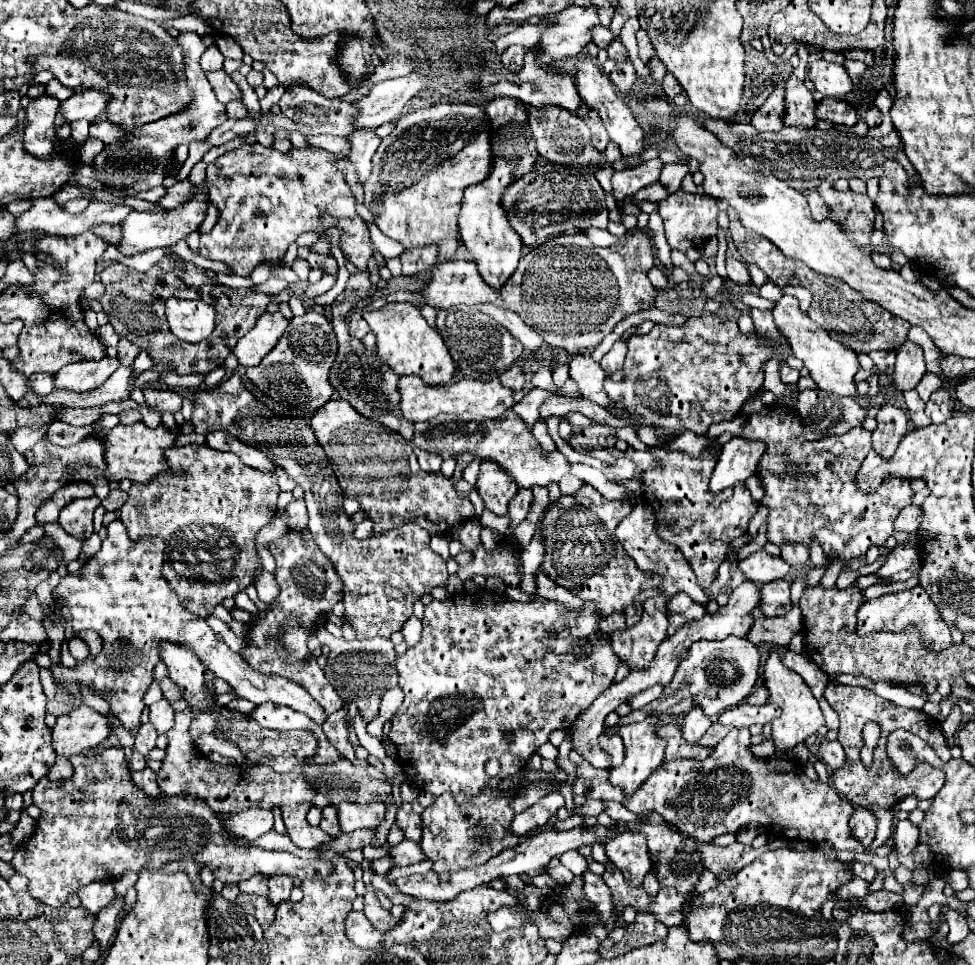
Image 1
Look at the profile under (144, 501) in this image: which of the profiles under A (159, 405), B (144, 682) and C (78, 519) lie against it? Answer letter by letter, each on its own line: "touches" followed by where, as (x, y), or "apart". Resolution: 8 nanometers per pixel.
A: apart
B: touches (161, 567)
C: apart

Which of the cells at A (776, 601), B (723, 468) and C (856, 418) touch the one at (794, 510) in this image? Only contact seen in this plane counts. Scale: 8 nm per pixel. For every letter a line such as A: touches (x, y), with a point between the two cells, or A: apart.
A: apart
B: touches (761, 455)
C: touches (824, 436)

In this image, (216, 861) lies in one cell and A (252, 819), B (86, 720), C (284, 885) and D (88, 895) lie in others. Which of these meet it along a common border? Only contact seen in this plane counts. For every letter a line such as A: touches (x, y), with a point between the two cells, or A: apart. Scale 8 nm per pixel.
A: touches (220, 823)
B: touches (78, 754)
C: touches (281, 875)
D: touches (94, 882)

